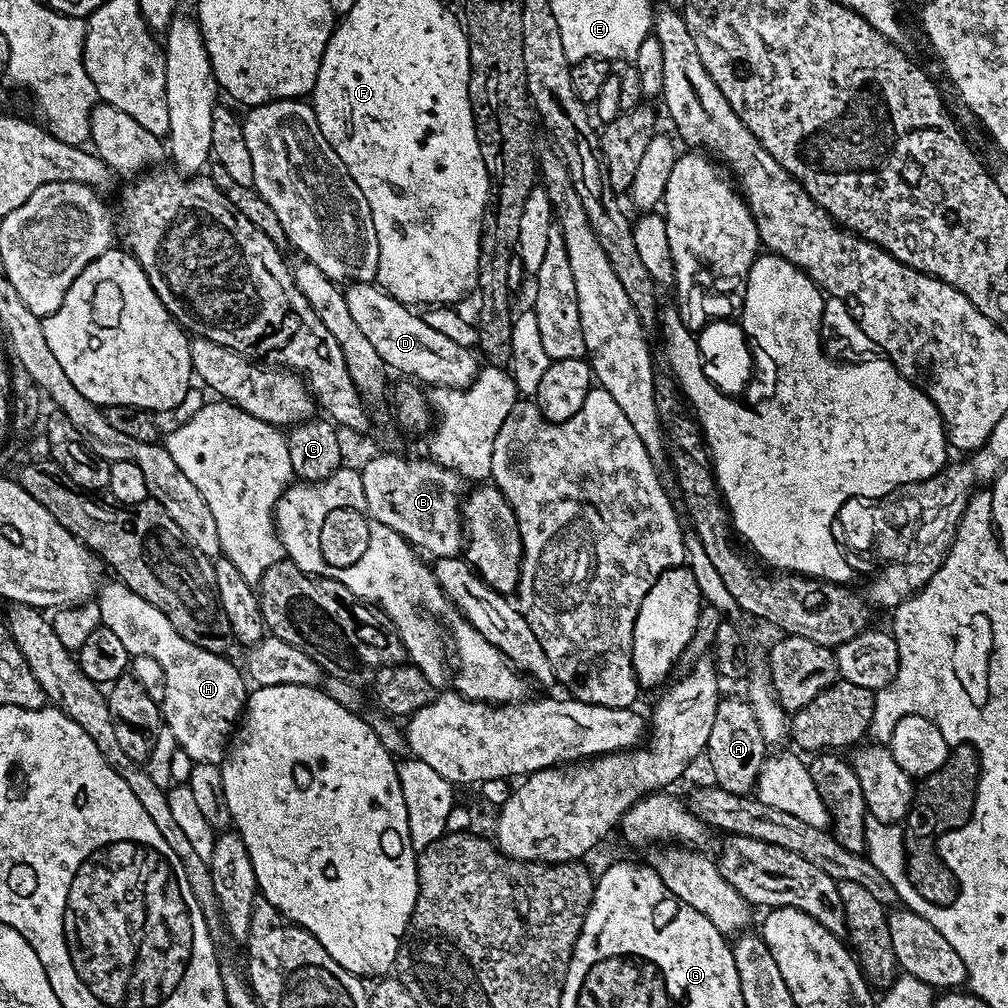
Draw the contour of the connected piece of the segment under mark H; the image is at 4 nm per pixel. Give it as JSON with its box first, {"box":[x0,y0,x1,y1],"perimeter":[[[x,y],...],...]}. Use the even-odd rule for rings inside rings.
{"box":[99,582,246,764],"perimeter":[[[111,582],[99,589],[100,623],[103,627],[114,630],[122,646],[126,646],[129,657],[145,656],[154,658],[158,666],[162,666],[162,674],[166,674],[166,694],[162,701],[162,720],[174,732],[178,748],[185,750],[190,758],[198,764],[223,764],[228,745],[234,735],[234,729],[246,708],[246,676],[239,667],[236,668],[227,660],[227,655],[211,652],[194,642],[186,642],[174,626],[170,626],[170,618],[158,610],[158,606],[150,606],[138,594],[134,594],[124,584]]]}

